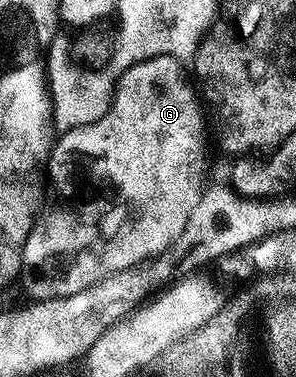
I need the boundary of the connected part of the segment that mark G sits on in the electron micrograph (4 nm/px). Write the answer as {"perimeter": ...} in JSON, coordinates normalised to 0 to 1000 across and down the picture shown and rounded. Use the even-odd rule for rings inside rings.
{"perimeter":[[[547,146],[432,178],[395,204],[372,281],[331,318],[193,358],[189,374],[169,390],[169,416],[149,432],[149,523],[135,538],[135,565],[95,615],[95,637],[81,637],[74,700],[54,716],[64,743],[74,745],[74,769],[95,785],[91,793],[155,798],[166,790],[243,785],[247,777],[294,764],[304,753],[324,753],[382,724],[483,703],[568,666],[625,610],[635,573],[645,570],[649,552],[662,549],[662,536],[676,531],[689,507],[682,480],[696,472],[696,355],[682,347],[682,292],[669,284],[672,252],[662,239],[655,252],[615,175],[618,167],[605,156],[578,146]]]}

